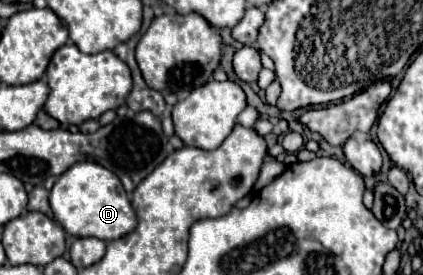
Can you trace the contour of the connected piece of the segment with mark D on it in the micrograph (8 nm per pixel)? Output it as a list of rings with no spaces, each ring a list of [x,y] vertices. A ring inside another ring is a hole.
[[[80,161],[60,175],[50,191],[50,207],[56,221],[74,237],[96,237],[102,241],[112,241],[136,229],[136,213],[120,179],[116,173],[94,161]]]

